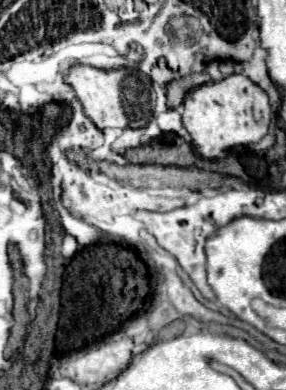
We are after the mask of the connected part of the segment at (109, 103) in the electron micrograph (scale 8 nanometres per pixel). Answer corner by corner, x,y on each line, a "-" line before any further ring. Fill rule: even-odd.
72,65
64,77
74,87
82,101
84,113
96,123
96,127
142,127
152,119
150,107
150,77
136,69
104,71
90,65

